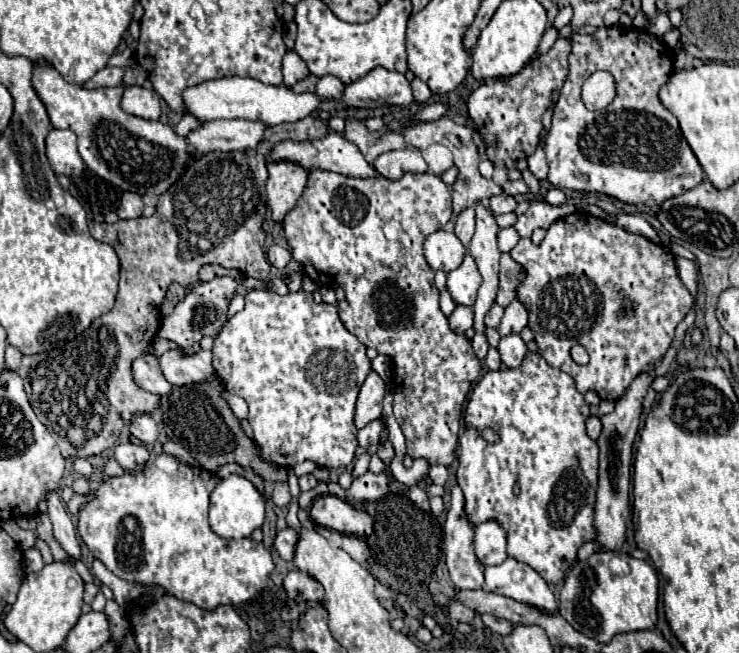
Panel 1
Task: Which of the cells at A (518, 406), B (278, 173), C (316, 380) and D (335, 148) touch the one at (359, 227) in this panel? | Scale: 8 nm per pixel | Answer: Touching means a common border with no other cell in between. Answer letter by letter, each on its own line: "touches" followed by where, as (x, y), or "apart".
A: touches (458, 439)
B: touches (297, 200)
C: touches (347, 329)
D: touches (342, 173)

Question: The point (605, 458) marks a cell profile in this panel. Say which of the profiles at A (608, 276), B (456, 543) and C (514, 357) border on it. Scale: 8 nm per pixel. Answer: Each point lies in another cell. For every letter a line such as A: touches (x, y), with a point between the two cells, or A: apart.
A: touches (631, 382)
B: apart
C: apart

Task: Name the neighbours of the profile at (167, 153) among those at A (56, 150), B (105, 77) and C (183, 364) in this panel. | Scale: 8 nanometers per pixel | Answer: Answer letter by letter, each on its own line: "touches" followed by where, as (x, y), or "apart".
A: touches (76, 142)
B: touches (106, 87)
C: apart

